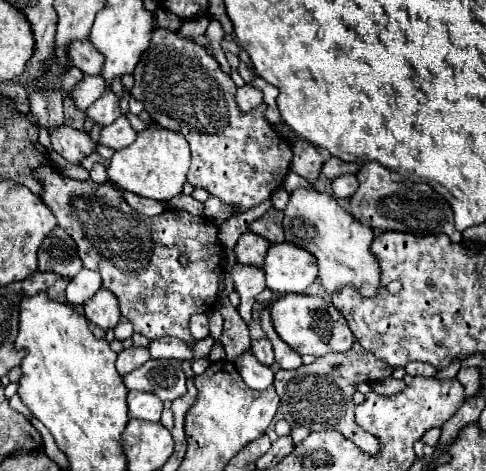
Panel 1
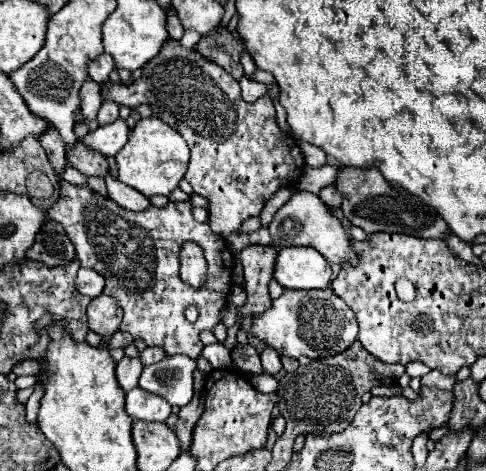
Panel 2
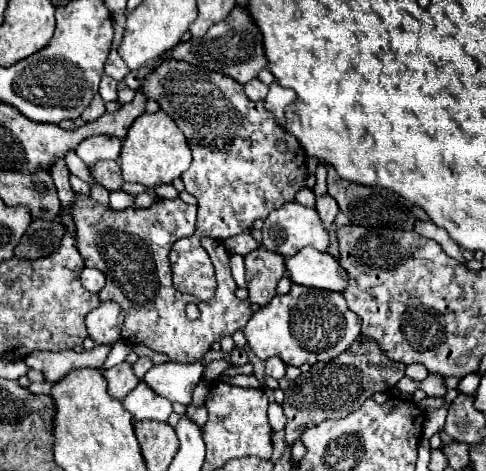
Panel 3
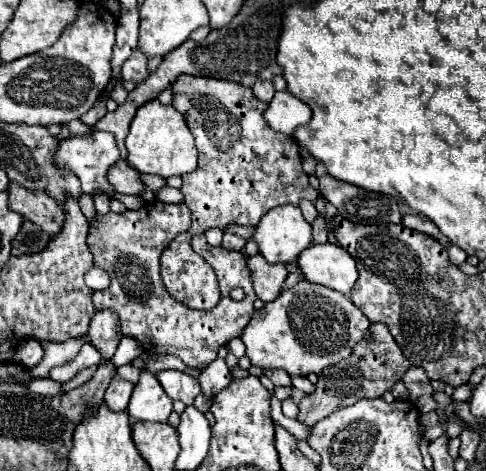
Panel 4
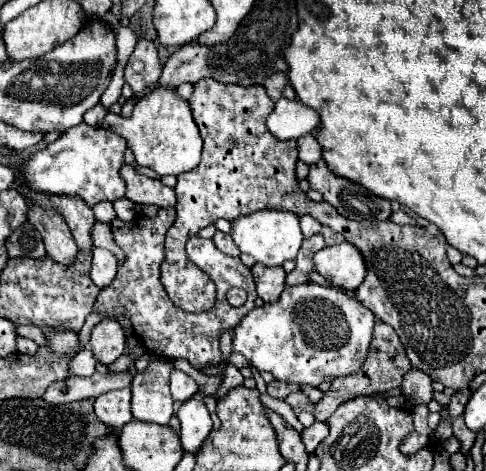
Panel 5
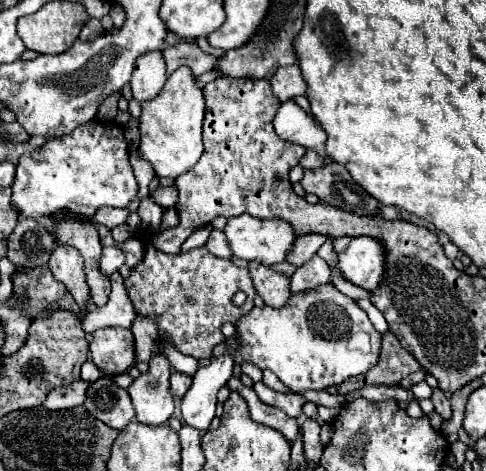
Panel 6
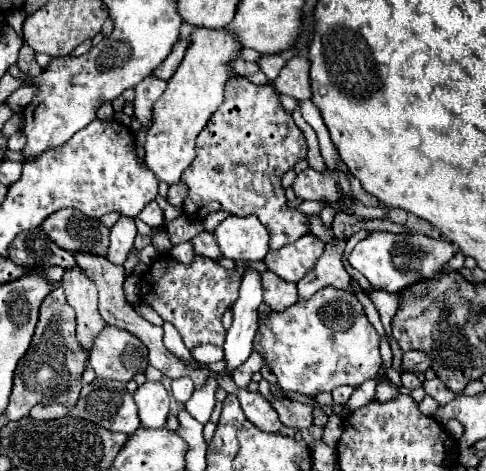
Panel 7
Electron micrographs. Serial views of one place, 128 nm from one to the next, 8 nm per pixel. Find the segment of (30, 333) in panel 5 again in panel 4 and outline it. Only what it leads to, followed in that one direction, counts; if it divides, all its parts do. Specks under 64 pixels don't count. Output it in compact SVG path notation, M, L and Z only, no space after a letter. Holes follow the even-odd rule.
M86 338L80 340L68 340L68 342L55 343L55 342L42 342L44 350L44 358L38 366L34 366L28 370L29 374L34 378L46 378L48 372L54 366L60 366L64 362L70 362L82 348L82 344L86 342Z

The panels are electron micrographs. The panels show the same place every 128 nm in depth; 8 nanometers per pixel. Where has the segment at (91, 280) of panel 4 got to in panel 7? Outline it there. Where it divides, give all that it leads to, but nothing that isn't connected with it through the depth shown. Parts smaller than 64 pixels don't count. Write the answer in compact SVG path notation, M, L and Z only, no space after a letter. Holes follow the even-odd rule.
M122 216L112 228L110 228L110 246L106 252L106 258L112 264L124 264L132 246L134 246L136 226L134 220L128 216Z

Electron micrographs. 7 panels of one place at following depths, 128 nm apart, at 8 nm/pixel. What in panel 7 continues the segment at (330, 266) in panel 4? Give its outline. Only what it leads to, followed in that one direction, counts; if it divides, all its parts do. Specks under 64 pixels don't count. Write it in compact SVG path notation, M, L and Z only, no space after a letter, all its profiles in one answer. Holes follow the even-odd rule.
M372 232L354 246L354 250L348 256L348 262L372 284L372 288L386 292L400 292L400 288L406 288L412 282L418 282L422 278L432 278L436 270L440 270L452 256L454 256L454 246L450 242L438 242L422 234L396 236L388 232L386 234Z

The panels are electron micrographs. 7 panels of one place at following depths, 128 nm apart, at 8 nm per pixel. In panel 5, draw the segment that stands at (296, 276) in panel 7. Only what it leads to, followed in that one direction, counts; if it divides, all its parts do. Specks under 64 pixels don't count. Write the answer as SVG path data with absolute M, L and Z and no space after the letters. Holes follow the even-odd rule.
M300 216L300 226L302 226L302 234L306 238L310 238L312 234L318 234L322 228L322 224L312 216Z

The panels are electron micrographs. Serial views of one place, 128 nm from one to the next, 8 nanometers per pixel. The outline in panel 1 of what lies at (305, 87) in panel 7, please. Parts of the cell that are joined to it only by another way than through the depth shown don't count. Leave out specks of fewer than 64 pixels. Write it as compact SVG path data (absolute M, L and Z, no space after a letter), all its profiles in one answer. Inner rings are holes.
M244 84L236 92L236 104L238 104L240 112L250 112L262 104L262 92L252 88L250 84Z

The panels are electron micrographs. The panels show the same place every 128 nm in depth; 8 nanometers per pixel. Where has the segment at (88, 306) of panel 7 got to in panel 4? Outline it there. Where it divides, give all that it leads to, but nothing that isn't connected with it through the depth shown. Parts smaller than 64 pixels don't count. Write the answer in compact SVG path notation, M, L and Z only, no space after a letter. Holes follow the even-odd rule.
M10 182L8 184L8 206L28 218L30 222L38 224L50 236L56 236L64 224L62 206L48 196L44 190L28 190L22 184Z

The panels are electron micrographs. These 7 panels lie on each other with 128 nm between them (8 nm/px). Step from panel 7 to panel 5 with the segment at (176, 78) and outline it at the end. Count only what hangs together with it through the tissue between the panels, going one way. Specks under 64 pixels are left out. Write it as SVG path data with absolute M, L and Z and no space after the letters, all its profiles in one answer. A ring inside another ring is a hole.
M156 88L154 92L138 100L130 118L120 118L108 112L100 126L126 138L126 144L132 150L136 162L140 166L152 168L154 172L158 172L158 176L168 176L168 174L178 176L182 172L194 170L200 164L200 152L202 152L200 132L192 120L188 102L178 98L174 88Z

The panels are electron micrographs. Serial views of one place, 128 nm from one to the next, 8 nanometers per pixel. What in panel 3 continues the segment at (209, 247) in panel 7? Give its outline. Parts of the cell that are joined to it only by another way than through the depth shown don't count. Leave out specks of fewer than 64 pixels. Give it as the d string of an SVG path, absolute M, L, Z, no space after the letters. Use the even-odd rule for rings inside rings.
M242 232L240 236L232 236L224 240L224 246L228 248L230 254L240 254L240 256L246 256L248 252L260 248L260 244L250 236L250 232Z

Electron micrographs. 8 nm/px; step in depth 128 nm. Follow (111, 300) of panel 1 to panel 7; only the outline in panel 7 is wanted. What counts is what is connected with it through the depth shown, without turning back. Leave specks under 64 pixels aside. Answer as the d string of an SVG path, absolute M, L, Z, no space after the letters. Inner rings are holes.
M106 326L92 344L90 366L98 378L128 382L148 366L148 348L134 334Z

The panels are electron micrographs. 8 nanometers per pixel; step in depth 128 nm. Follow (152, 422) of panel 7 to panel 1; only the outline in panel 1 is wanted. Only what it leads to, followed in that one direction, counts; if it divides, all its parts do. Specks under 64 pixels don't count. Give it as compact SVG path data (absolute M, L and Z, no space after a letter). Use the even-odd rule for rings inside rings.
M130 390L128 392L128 410L130 410L130 418L148 420L148 422L160 422L162 400L158 396L148 394L148 392Z

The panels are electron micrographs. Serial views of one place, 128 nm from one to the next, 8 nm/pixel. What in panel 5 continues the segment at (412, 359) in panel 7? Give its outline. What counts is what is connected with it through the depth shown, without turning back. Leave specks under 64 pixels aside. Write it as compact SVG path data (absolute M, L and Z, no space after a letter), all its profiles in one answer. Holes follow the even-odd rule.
M376 322L374 326L374 332L372 332L372 342L370 342L370 350L368 350L368 356L362 364L362 368L354 374L348 374L348 376L340 376L338 380L332 382L332 388L322 396L320 402L314 404L314 418L318 422L326 422L328 416L344 402L348 400L354 400L358 396L372 396L372 394L384 394L392 388L398 388L402 384L402 378L404 374L410 370L410 360L406 358L406 352L404 352L404 346L400 344L396 332L390 328L390 324L384 324L384 322Z

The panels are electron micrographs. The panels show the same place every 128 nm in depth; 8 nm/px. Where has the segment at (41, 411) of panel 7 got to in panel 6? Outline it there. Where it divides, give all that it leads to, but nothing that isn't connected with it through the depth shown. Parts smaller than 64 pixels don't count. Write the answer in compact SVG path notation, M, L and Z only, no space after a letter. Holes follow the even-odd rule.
M76 380L68 386L62 388L54 388L52 392L48 392L48 398L44 402L44 406L48 410L64 410L64 408L74 408L84 404L86 400L86 390L88 390L90 382L86 380Z

